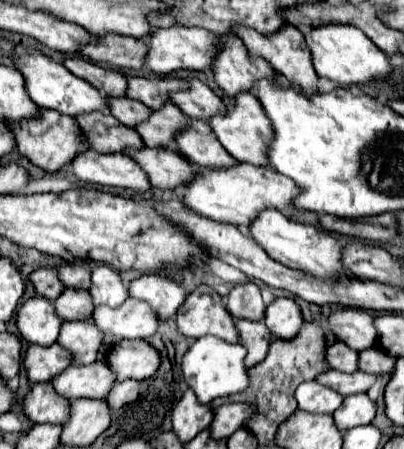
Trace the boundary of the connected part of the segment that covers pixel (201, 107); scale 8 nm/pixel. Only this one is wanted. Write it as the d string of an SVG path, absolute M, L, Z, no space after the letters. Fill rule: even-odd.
M184 79L188 83L188 89L170 93L170 101L190 119L210 119L214 113L224 113L222 99L204 83L198 79Z

